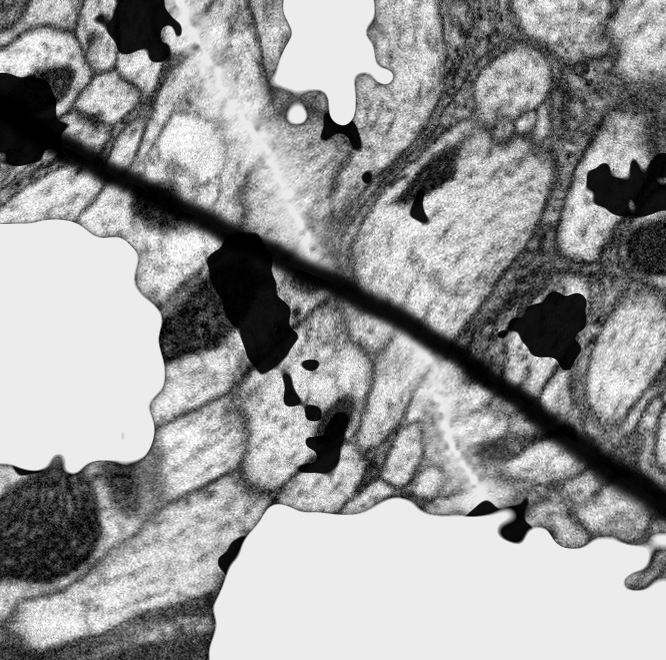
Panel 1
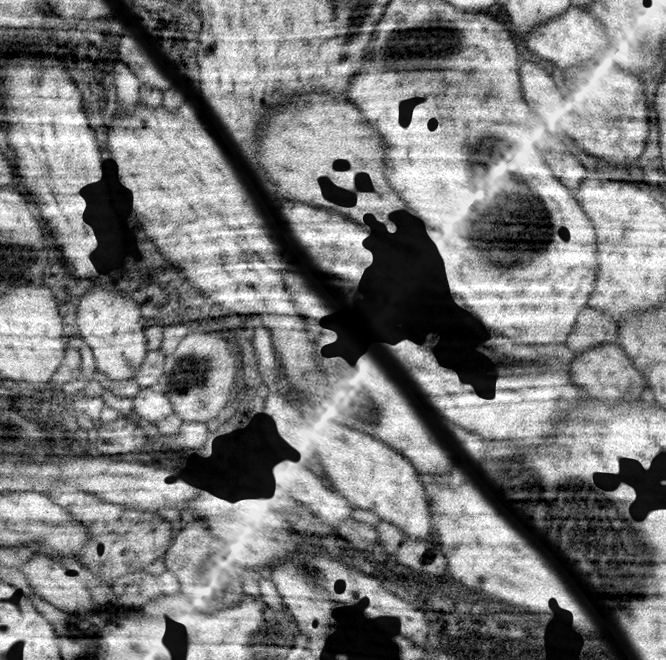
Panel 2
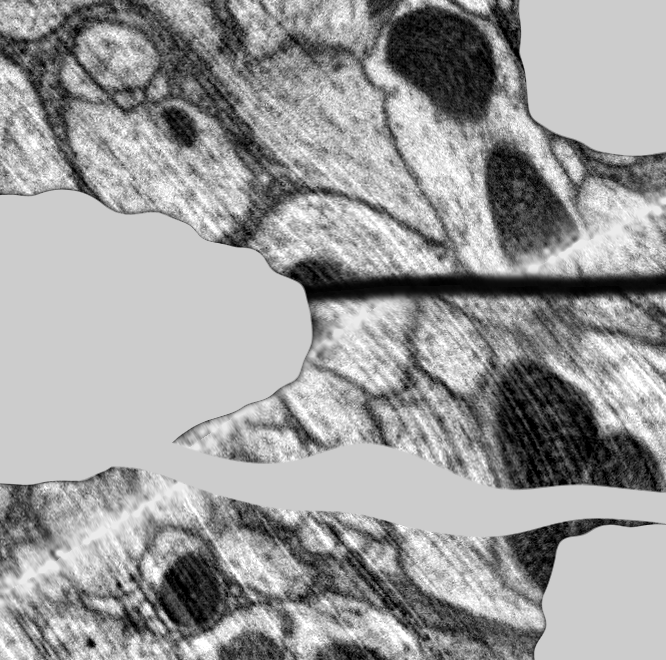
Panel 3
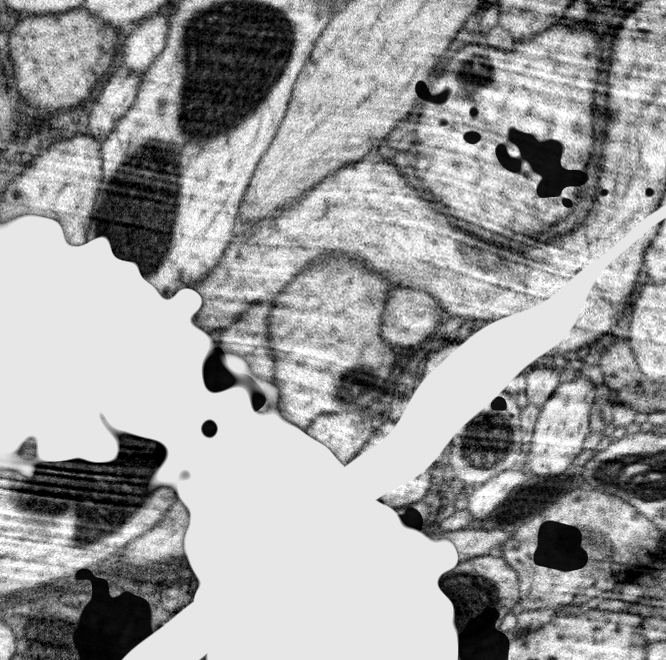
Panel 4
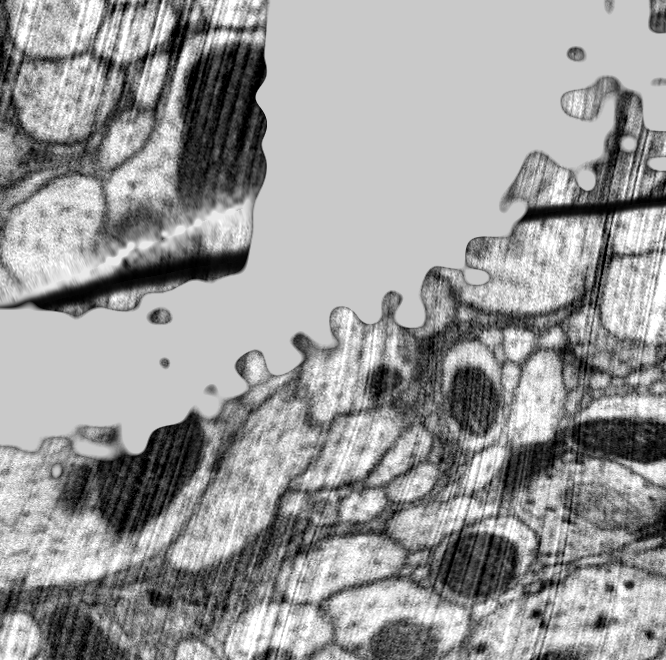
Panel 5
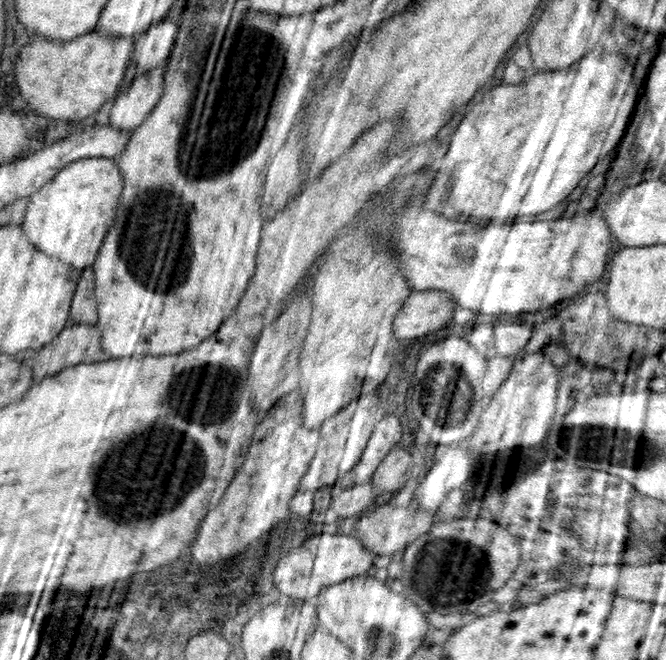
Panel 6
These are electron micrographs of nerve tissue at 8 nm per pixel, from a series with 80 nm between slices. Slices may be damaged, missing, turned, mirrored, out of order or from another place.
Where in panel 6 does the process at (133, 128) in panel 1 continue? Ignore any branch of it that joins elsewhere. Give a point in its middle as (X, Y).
(157, 44)

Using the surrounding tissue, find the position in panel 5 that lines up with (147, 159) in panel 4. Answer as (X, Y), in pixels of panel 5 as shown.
(152, 213)

